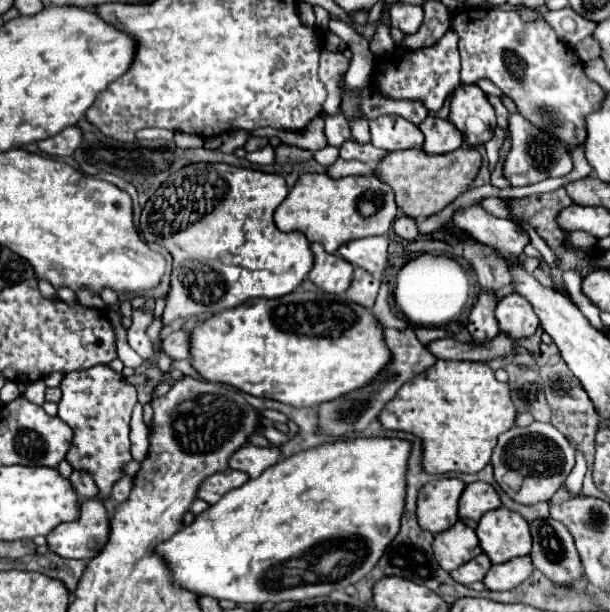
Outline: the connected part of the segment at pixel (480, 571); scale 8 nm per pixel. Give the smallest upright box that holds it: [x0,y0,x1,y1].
[451,554,493,584]

